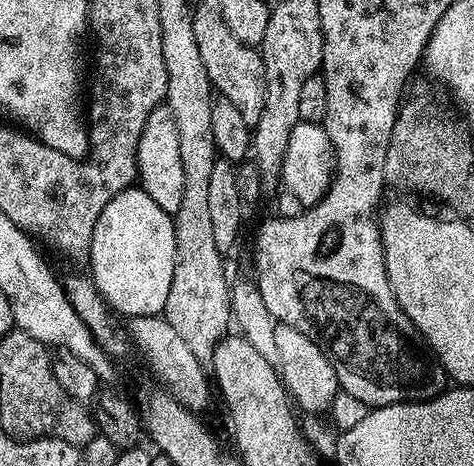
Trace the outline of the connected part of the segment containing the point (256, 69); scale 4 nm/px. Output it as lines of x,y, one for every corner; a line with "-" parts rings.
194,23
195,42
199,46
199,58
203,58
205,73
209,75
212,87
222,93
224,99
235,105
260,106
265,102
265,67
261,61
260,51
256,47
248,48
240,44
238,37
226,24

